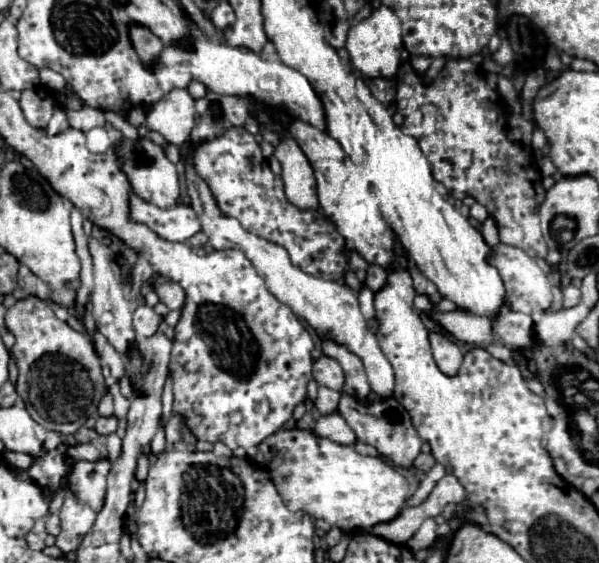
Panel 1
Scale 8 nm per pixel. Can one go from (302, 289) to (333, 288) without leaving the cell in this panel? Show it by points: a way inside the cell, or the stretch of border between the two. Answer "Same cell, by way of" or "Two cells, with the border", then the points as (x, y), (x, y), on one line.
Same cell, by way of (317, 287)

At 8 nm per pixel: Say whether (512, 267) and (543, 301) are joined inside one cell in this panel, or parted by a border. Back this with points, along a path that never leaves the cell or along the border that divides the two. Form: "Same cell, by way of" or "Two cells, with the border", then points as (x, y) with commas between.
Same cell, by way of (531, 282)

